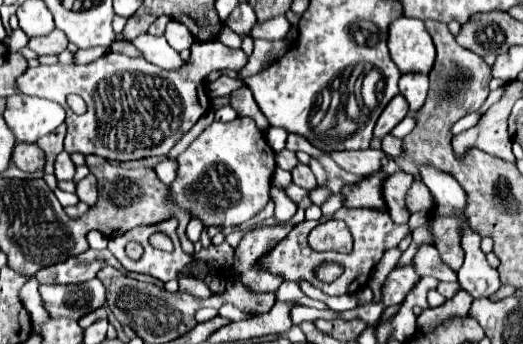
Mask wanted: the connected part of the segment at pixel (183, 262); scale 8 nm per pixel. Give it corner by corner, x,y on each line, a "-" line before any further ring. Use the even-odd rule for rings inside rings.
168,218
168,220
162,220
162,222
152,224
152,226
138,226
138,228
134,228
134,230
130,230
130,232
124,232
122,236
110,240
110,242
108,242
108,250
118,258
118,262
120,262
128,272
150,274
152,278
156,278
156,280
160,280
160,282
178,280
180,276
192,276
192,270
190,270
192,256
186,254
186,252
180,248
180,242
178,242
178,236
176,236
176,226
178,226
178,220
176,220
176,218
-
154,232
164,232
164,234
168,234
170,240
172,240
172,244
174,244
174,250
172,250
172,252
164,252
164,250
154,248
154,246
150,244
150,236
152,236
-
130,240
136,240
136,242
140,242
140,244
144,246
144,256
142,256
140,260
130,260
130,258
126,256
126,244
128,244

